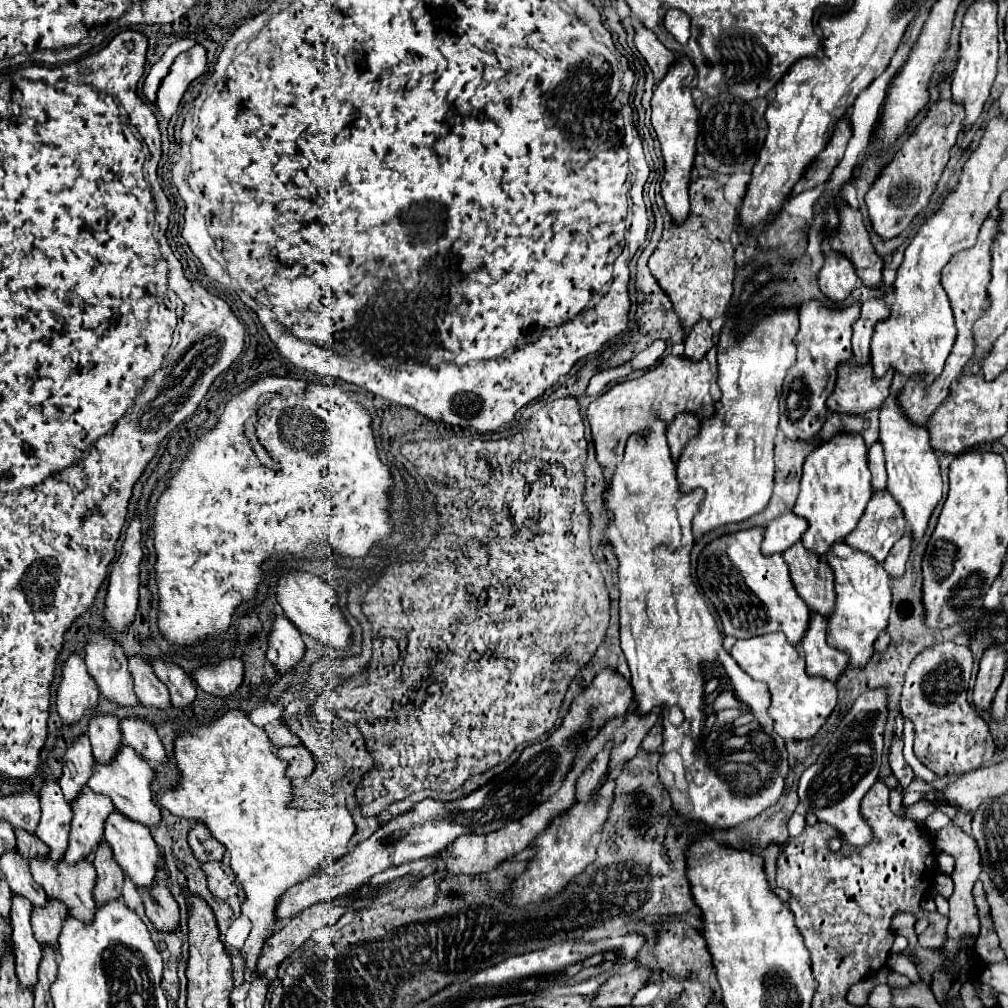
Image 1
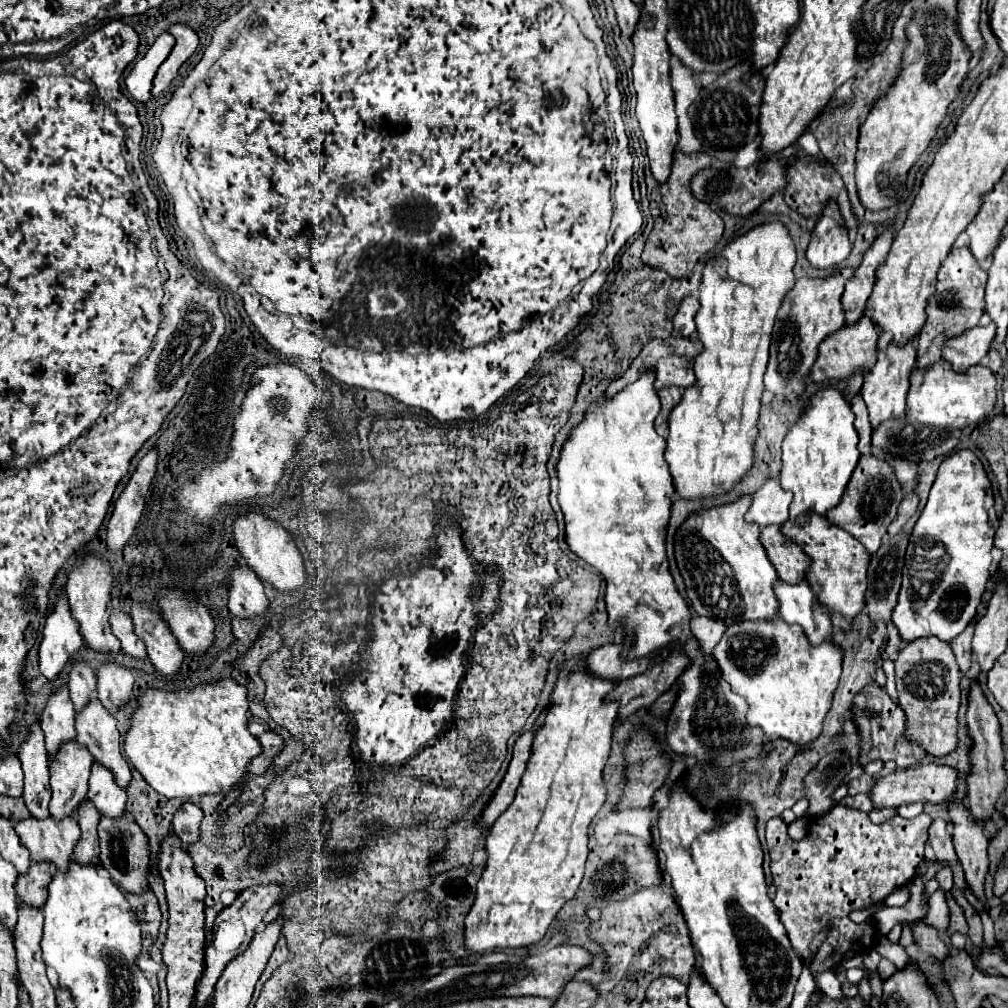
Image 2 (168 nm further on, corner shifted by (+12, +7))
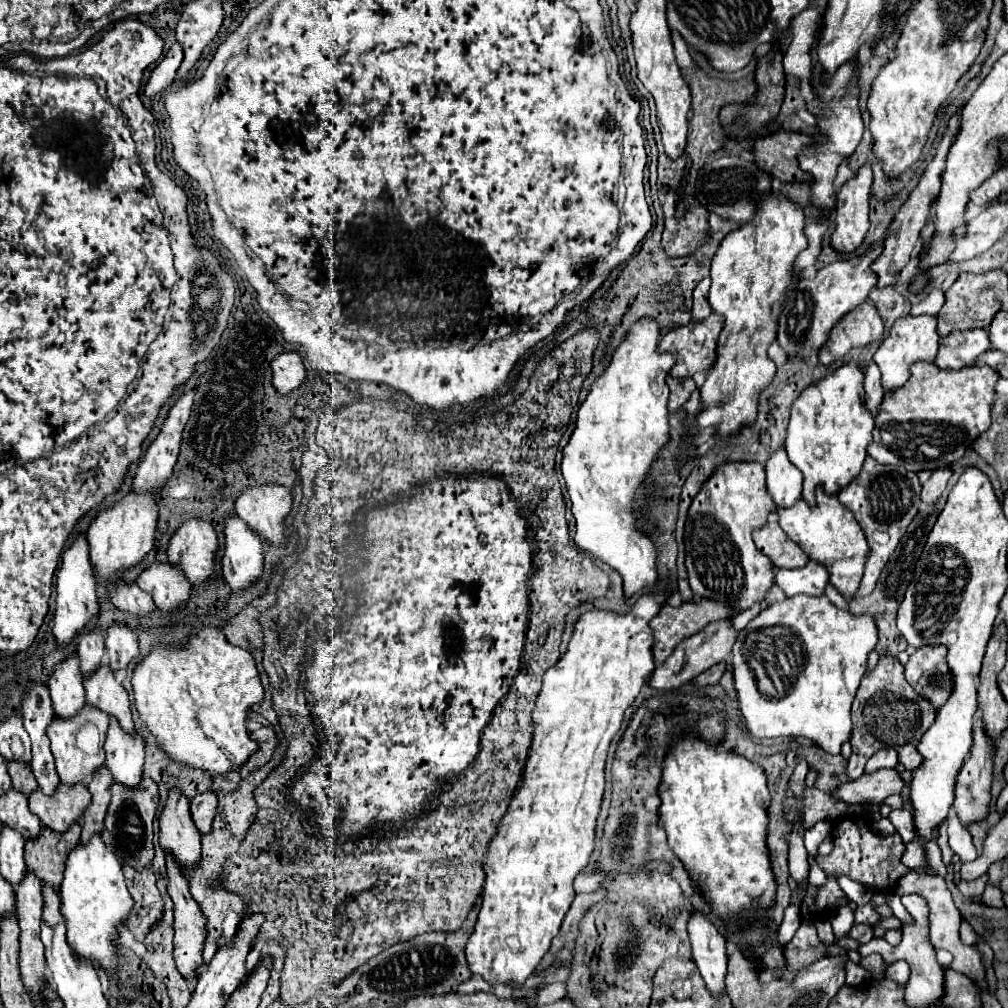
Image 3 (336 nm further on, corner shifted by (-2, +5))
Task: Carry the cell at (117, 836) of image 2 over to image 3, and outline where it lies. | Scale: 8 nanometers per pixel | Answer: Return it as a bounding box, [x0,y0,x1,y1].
[105,777,159,871]

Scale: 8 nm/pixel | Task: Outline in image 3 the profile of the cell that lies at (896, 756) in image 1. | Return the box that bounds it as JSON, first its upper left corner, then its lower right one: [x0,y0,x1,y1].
[847,657,935,779]

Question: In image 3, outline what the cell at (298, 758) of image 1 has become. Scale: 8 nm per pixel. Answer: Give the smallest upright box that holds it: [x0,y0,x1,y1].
[239,727,279,777]

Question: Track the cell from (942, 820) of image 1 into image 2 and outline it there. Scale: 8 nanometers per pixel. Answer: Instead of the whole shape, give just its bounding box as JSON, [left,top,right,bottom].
[895,803,923,817]

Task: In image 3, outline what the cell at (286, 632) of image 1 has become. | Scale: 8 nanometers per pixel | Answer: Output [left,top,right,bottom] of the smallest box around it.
[221,515,263,593]

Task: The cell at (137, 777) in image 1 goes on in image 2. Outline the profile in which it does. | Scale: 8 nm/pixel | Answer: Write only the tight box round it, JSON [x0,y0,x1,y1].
[75,695,131,787]

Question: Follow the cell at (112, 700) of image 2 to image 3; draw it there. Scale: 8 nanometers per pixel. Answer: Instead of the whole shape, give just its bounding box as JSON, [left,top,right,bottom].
[105,625,139,671]

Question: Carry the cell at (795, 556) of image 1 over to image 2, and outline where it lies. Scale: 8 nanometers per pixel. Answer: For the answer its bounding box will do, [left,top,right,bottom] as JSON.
[759,525,809,583]

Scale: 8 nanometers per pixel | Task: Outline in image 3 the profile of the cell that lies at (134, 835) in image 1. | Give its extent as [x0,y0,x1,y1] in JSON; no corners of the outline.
[103,719,145,789]

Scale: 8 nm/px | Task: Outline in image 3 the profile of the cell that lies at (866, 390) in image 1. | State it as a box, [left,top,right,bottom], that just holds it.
[819,303,883,365]

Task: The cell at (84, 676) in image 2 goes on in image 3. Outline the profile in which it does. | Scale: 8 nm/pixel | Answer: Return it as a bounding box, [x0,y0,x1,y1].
[77,631,105,677]

